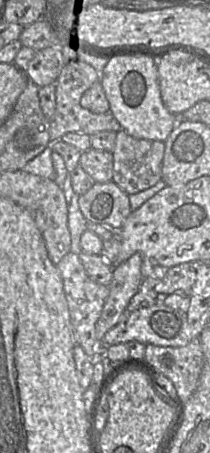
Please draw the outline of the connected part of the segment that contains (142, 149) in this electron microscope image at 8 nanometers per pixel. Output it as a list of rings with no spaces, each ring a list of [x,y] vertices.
[[[121,129],[112,151],[112,181],[128,195],[153,187],[162,179],[164,151],[165,142],[136,139]]]

